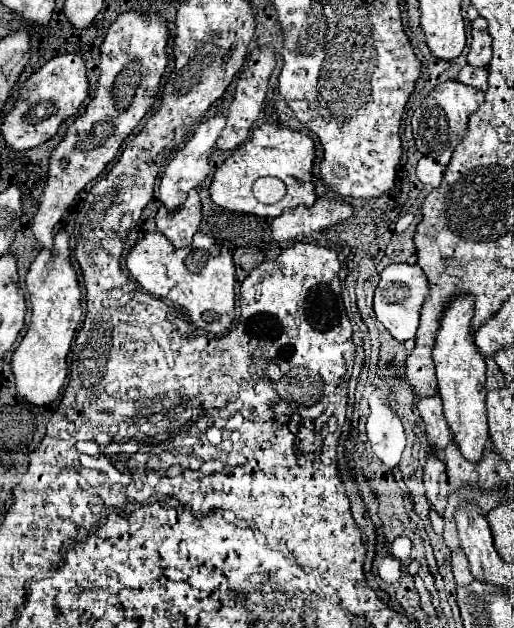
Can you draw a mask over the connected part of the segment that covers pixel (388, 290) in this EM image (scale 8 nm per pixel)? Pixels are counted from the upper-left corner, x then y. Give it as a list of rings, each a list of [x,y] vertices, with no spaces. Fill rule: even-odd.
[[[389,264],[381,272],[379,286],[375,290],[375,316],[399,342],[415,338],[419,328],[421,304],[427,298],[427,278],[417,264]]]

